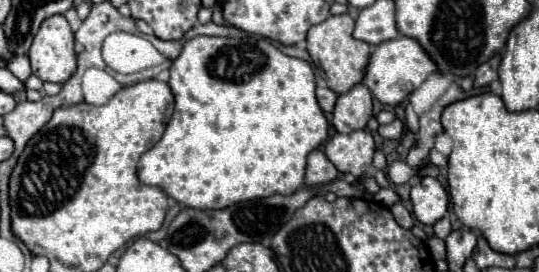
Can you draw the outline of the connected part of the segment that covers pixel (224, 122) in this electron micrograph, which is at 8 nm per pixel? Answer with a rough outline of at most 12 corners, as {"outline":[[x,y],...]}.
{"outline":[[193,37],[137,177],[185,207],[291,195],[329,139],[315,73]]}

